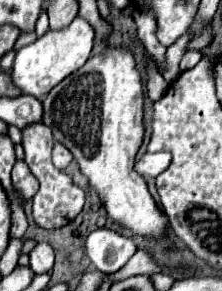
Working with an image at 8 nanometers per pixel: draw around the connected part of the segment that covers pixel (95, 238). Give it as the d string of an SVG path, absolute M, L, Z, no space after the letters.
M98 228L86 238L86 254L100 272L120 270L136 252L134 242L108 228Z

